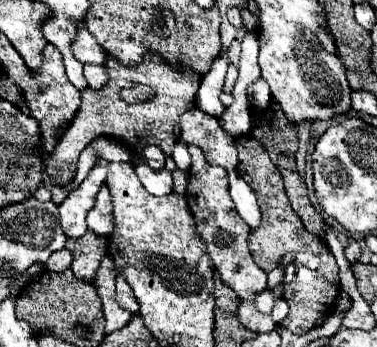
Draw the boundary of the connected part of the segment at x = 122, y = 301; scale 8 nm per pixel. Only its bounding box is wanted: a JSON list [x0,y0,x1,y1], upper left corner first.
[115,274,139,314]

